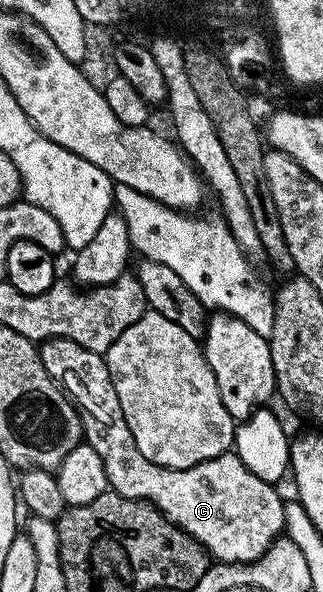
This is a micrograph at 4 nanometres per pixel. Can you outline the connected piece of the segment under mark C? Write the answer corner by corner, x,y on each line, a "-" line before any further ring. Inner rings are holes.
53,337
39,345
39,354
45,363
45,371
54,381
59,382
64,393
85,414
83,431
86,444
101,455
101,463
105,463
107,484
114,492
132,497
138,501
149,501
171,520
178,529
184,529
193,539
197,539
203,548
216,562
229,565
248,565
265,555
267,548
284,532
283,501
272,482
257,479
241,463
235,452
223,453
212,461
202,461
188,469
166,469
141,455
137,451
137,443
133,443
133,435
129,431
129,423
125,423
125,415
121,415
121,402
117,400
117,391
113,391
113,379
109,375
109,367
104,354
94,353
81,343
73,343
64,337

